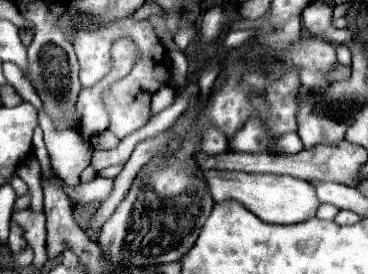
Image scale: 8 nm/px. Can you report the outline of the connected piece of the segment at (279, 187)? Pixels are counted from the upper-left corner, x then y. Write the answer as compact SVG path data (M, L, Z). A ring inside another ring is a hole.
M208 170L206 180L210 186L210 194L214 202L222 200L238 200L244 204L250 212L254 212L260 220L268 224L300 224L306 220L312 220L316 216L316 210L320 206L320 200L316 196L316 188L310 182L292 178L292 176L276 176L276 174L246 174L246 172L218 172Z

